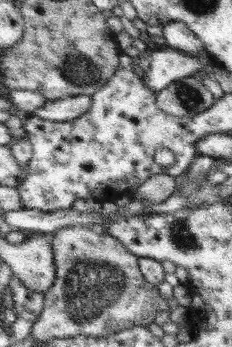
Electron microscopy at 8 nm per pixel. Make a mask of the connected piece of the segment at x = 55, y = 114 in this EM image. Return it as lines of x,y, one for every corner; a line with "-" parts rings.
70,96
56,101
46,100
42,107
38,107
33,115
42,119
65,122
84,115
93,102
92,96

